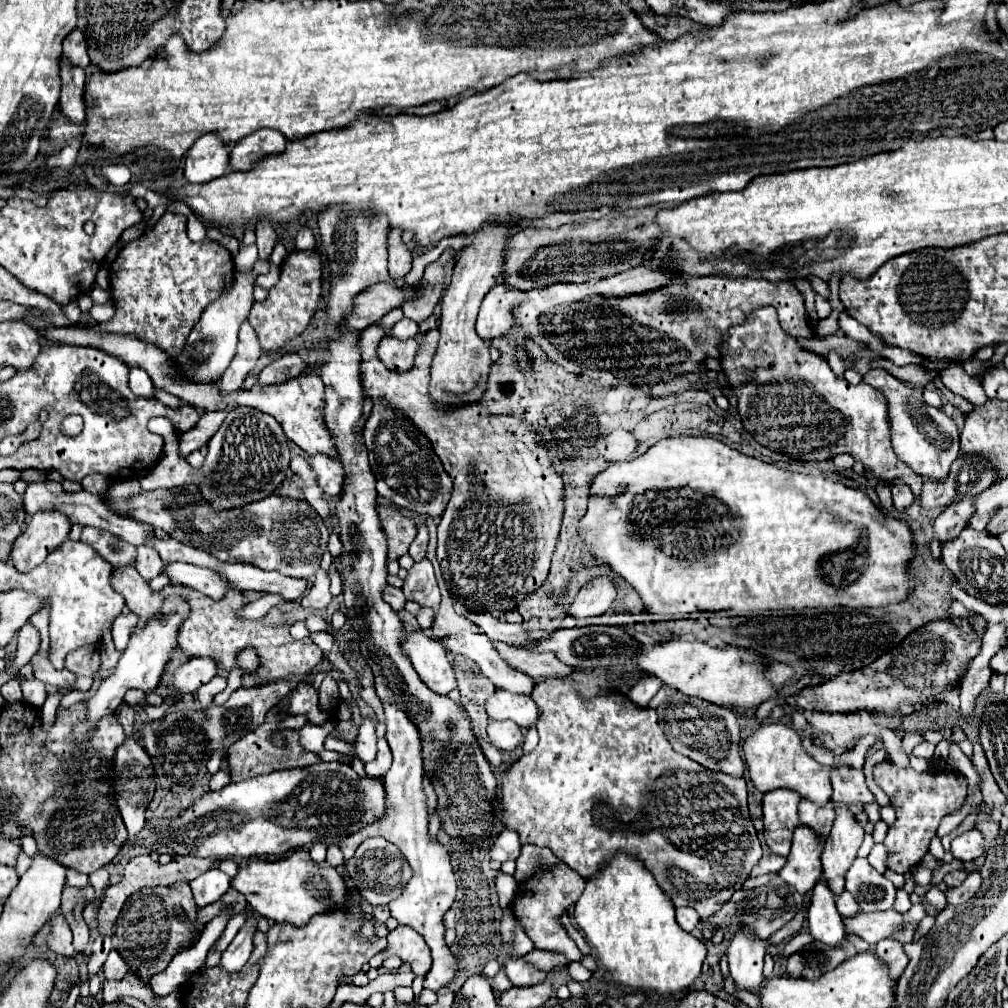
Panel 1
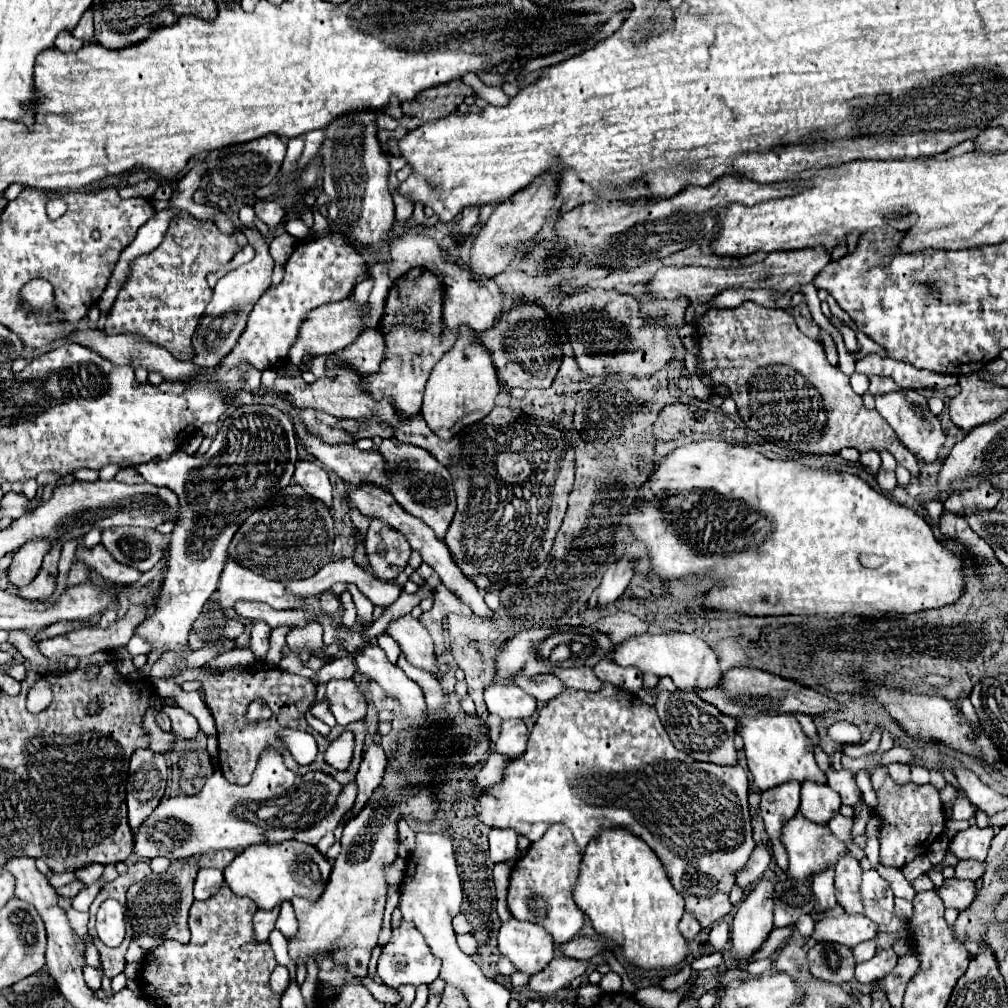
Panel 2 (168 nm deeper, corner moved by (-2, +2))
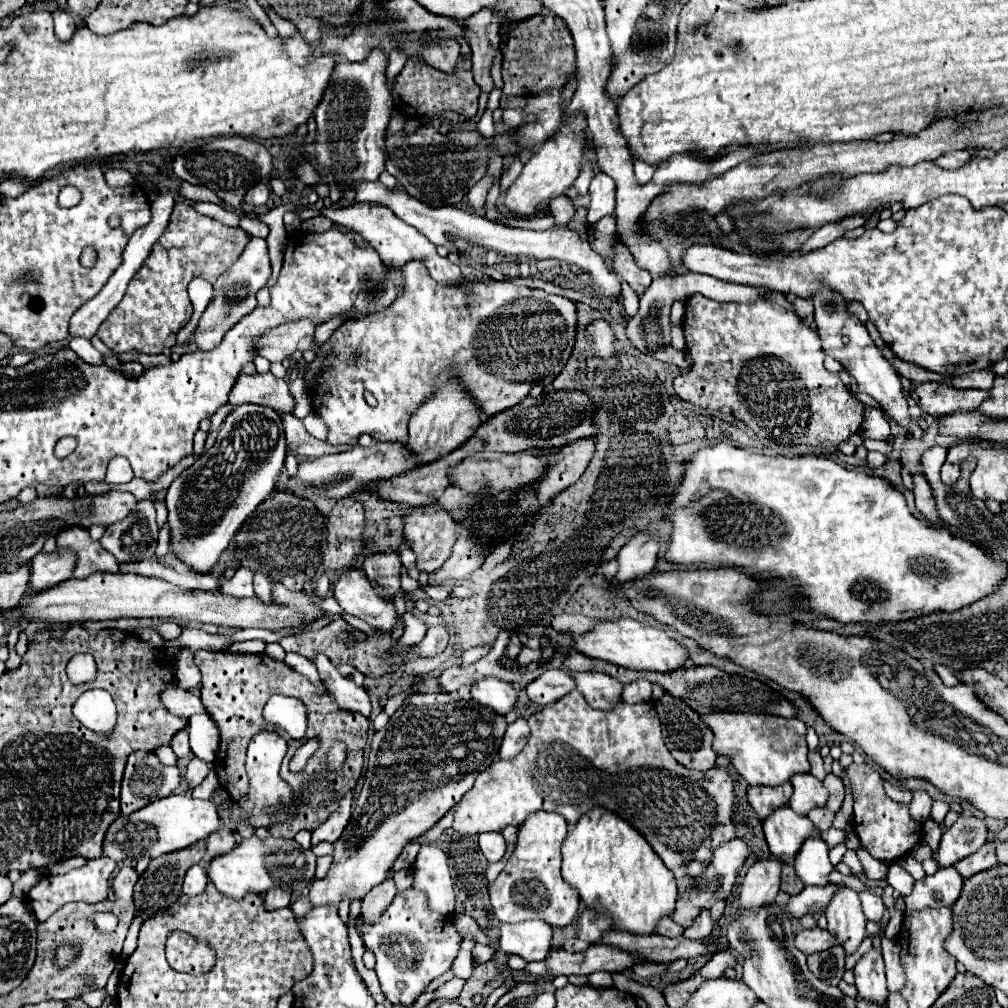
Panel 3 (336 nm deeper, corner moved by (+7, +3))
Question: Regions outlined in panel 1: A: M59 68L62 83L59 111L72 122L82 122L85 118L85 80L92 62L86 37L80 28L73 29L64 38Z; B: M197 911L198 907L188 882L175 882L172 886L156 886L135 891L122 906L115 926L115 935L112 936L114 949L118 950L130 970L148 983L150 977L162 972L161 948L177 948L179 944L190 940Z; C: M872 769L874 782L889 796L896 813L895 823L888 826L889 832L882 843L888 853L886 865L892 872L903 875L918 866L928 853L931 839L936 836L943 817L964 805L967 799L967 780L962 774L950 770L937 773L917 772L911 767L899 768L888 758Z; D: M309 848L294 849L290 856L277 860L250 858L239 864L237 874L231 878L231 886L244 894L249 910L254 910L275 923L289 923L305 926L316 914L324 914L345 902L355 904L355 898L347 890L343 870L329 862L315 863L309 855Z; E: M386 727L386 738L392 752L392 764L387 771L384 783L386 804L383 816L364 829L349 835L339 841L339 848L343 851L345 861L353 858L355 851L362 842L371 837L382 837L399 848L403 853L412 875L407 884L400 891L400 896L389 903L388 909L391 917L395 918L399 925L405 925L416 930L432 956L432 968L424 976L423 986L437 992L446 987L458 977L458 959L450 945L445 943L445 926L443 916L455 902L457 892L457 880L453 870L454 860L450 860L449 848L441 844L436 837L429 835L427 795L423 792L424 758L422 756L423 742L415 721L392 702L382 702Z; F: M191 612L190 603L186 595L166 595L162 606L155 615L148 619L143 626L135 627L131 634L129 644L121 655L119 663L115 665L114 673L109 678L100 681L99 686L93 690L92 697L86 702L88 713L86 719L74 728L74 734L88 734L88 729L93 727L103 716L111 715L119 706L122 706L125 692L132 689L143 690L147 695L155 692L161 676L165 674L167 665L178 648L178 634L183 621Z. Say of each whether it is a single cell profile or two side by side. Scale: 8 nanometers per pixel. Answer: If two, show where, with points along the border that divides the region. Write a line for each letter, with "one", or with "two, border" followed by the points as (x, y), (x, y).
A: two, border (62, 57), (69, 63), (88, 70)
B: one
C: one
D: one
E: one
F: one

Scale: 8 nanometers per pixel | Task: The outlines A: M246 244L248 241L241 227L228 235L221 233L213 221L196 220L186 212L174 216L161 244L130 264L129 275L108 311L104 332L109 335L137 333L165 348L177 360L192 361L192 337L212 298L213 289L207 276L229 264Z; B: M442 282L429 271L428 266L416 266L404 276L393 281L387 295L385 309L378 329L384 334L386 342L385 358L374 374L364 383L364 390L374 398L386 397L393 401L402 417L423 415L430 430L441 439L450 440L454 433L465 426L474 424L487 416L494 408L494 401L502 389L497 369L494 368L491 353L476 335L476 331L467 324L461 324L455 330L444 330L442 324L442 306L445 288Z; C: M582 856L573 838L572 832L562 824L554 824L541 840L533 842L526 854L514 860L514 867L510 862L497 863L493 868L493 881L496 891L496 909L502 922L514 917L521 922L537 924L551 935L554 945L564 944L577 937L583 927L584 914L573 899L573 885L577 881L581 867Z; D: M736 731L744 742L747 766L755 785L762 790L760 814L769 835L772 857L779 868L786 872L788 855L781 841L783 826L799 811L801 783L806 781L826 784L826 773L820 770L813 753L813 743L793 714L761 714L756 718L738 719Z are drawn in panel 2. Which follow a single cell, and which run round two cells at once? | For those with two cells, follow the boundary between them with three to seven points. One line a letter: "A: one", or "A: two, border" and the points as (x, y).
A: one
B: two, border (456, 330), (454, 342), (429, 372), (423, 388), (420, 412)
C: two, border (512, 867), (506, 897), (508, 910), (512, 916)
D: two, border (800, 783), (796, 780), (785, 781), (762, 791)

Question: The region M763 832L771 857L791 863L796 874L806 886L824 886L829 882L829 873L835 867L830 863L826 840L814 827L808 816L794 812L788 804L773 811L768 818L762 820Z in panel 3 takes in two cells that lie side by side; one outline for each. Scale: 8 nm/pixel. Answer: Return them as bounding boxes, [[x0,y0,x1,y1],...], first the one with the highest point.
[[762,804,820,863],[792,834,835,886]]

